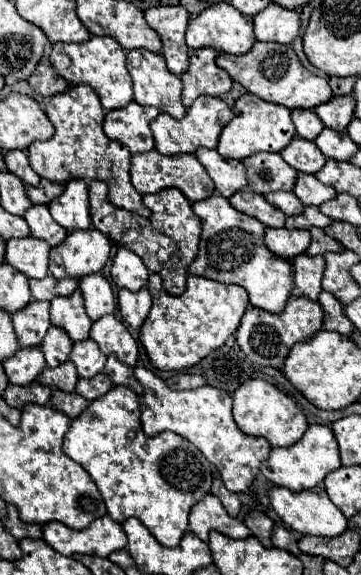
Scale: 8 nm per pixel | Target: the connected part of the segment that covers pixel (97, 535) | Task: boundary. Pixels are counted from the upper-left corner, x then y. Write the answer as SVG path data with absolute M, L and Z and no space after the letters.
M109 515L95 519L85 529L71 529L59 521L45 523L43 539L61 555L99 555L107 557L113 551L121 551L127 545L127 535L123 527L109 519Z

